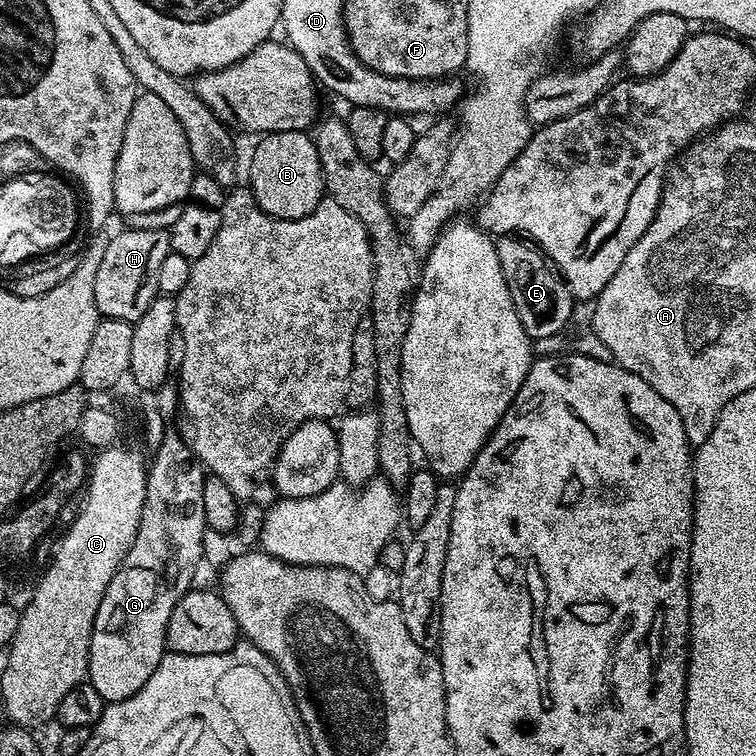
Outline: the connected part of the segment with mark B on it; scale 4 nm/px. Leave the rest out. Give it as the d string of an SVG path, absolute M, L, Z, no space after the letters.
M302 131L274 132L261 140L264 141L257 146L248 168L247 183L252 196L260 209L274 218L306 218L326 196L315 139Z

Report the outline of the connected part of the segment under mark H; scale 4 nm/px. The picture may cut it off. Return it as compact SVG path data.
M125 228L125 232L109 239L106 254L102 254L98 275L94 278L94 302L103 319L124 320L133 325L142 314L146 314L146 306L150 306L160 292L158 269L162 267L170 245L165 229Z

